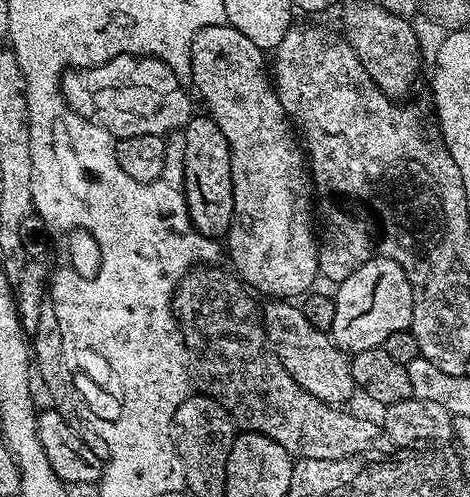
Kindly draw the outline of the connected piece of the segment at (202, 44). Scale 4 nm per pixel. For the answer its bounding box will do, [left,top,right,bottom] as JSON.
[190,26,320,300]

